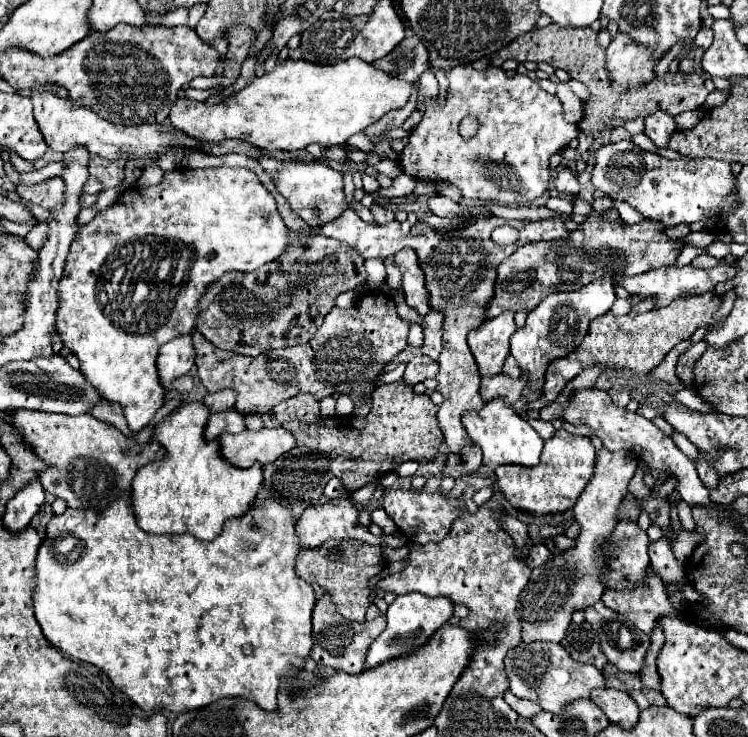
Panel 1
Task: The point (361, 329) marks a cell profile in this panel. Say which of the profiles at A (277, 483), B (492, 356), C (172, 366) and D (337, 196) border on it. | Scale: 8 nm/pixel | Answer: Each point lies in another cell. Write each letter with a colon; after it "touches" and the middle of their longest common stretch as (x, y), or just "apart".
A: touches (363, 417)
B: apart
C: touches (193, 348)
D: apart

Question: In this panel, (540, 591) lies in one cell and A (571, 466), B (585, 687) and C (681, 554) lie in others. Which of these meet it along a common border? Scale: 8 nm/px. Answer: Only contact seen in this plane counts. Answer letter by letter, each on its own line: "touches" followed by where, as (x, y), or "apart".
A: touches (587, 483)
B: touches (540, 641)
C: apart

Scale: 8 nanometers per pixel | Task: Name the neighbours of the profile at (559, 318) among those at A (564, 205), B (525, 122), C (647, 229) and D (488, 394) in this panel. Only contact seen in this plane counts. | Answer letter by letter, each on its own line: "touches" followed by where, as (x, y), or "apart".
A: apart
B: apart
C: touches (571, 291)
D: touches (526, 379)

